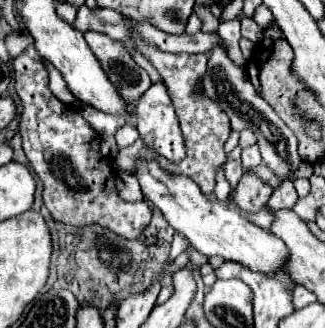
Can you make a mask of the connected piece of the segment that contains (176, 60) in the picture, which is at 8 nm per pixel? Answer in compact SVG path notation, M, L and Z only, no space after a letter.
M125 18L125 22L127 22L127 28L129 28L129 36L131 36L129 42L131 42L131 46L139 54L143 54L155 66L155 70L161 74L161 78L163 78L163 82L167 86L167 92L169 92L169 96L171 96L171 100L175 104L175 112L177 112L177 118L179 118L179 124L181 124L181 132L183 132L183 138L185 138L187 154L185 154L185 158L179 164L173 164L173 162L165 160L165 156L160 156L149 146L145 146L143 140L139 138L139 140L135 140L135 144L119 150L119 154L115 158L115 164L121 166L121 170L129 172L131 164L133 164L133 158L137 158L137 156L156 157L159 165L167 170L167 172L185 174L185 176L193 178L204 194L211 195L215 188L217 170L227 160L223 144L225 144L225 140L231 134L231 124L229 124L229 118L225 116L221 106L213 104L213 100L209 100L209 96L205 96L205 92L197 92L197 84L201 84L201 76L205 74L205 66L207 66L209 58L207 58L207 54L161 52L161 48L153 48L149 42L145 42L137 34L137 30L131 26L129 18Z

